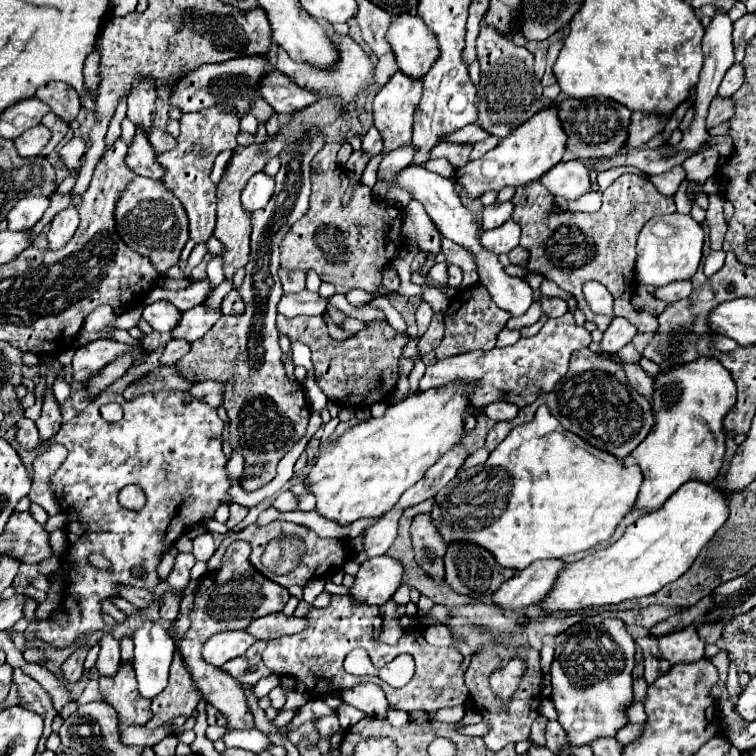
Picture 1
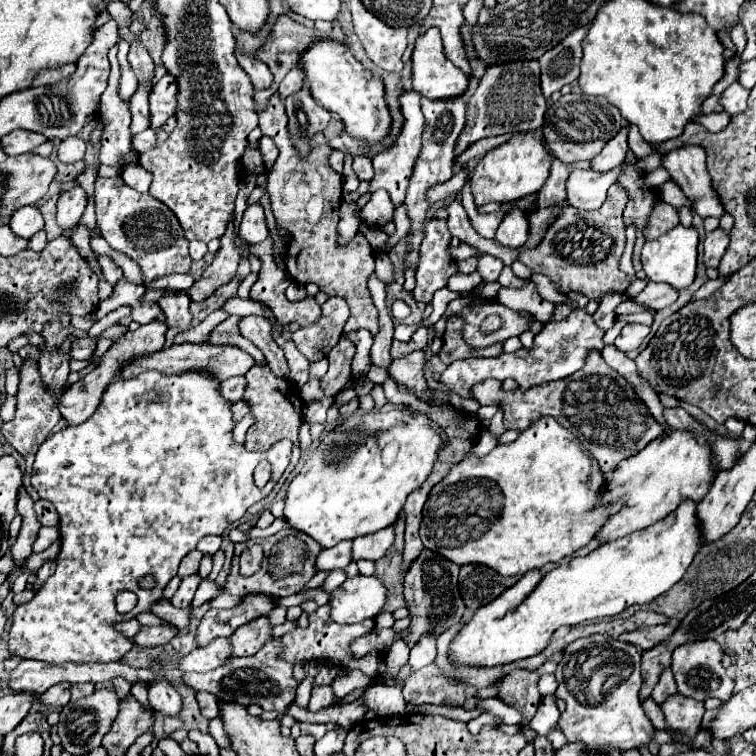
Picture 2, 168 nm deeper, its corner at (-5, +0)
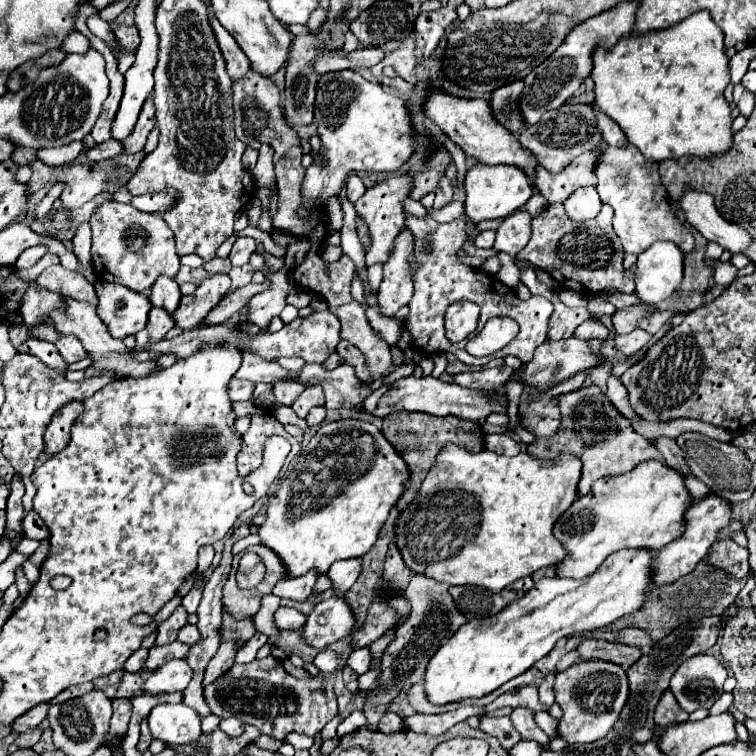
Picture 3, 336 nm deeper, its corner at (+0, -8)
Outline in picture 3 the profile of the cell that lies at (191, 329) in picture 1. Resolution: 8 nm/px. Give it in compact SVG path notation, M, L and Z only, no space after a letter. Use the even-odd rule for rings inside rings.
M160 276L156 280L156 284L150 288L150 302L152 302L152 306L164 308L170 316L178 308L180 298L182 298L182 294L178 290L178 284L172 278L168 278L168 276Z

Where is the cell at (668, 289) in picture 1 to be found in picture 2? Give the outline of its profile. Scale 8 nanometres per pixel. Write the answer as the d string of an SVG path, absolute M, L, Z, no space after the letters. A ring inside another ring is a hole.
M647 282L647 286L643 288L643 292L639 292L633 300L637 304L649 308L649 310L661 310L661 308L671 306L677 300L677 290L669 288L667 284Z

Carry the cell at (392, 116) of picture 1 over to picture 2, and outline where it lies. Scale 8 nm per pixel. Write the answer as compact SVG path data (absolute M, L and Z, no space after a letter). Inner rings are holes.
M409 90L409 92L403 92L401 94L401 110L403 110L403 116L405 116L405 126L403 126L403 132L399 134L397 138L397 144L381 154L377 154L373 158L373 168L375 168L375 176L371 178L369 182L369 194L377 192L379 188L387 190L389 196L391 196L391 202L393 206L401 206L403 200L405 200L405 192L407 192L407 186L409 186L409 178L411 178L411 172L413 172L413 164L421 152L421 132L423 132L423 114L421 114L421 96L415 92L415 90Z

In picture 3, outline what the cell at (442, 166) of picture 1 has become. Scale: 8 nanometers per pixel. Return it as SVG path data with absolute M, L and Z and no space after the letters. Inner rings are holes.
M596 150L584 152L560 174L552 174L536 164L536 188L550 204L564 202L576 188L596 186L596 172L592 172L592 164L596 164Z

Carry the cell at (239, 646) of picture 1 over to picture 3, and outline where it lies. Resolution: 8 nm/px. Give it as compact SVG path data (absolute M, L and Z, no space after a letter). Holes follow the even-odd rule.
M184 658L182 660L170 660L162 668L158 668L152 674L152 678L146 680L142 690L150 692L150 694L176 692L176 690L182 692L186 688L186 684L192 680L192 676L194 676L194 672Z

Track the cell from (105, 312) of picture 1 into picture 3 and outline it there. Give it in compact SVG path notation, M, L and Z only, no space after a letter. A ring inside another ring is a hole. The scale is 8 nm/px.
M72 142L68 146L60 146L60 148L40 150L38 158L48 166L66 166L80 156L80 150L82 150L82 142Z

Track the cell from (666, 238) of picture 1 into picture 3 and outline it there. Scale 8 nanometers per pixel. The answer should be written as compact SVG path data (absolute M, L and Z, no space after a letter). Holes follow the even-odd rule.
M654 242L636 262L636 296L646 304L658 304L680 290L684 278L684 254L674 242Z

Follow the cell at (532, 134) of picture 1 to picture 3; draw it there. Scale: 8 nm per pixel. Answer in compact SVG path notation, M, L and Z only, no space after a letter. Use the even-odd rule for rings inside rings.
M476 164L468 170L466 174L466 214L468 218L478 224L482 220L490 220L490 218L504 218L508 214L512 214L514 210L518 210L520 206L524 206L528 202L528 198L534 194L534 188L528 180L528 176L524 176L524 172L520 172L520 168L512 168L508 164L498 164L498 166L490 166L490 164Z

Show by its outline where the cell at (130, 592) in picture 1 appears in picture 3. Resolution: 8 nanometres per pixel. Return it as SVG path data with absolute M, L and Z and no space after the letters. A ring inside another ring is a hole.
M186 624L184 628L180 628L180 632L178 632L178 640L182 640L184 644L188 644L188 646L192 646L194 642L198 642L200 640L200 632L198 632L198 628L196 626L192 626L192 624Z

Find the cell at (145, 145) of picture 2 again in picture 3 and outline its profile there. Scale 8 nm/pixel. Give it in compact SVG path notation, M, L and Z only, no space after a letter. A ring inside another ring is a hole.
M108 140L100 146L94 146L88 150L88 158L94 160L94 162L100 162L100 160L108 160L108 158L116 158L116 156L122 156L124 154L124 146L120 140Z

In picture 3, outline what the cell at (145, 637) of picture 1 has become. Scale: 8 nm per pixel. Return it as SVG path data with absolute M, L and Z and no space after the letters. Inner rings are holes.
M158 704L148 714L150 732L154 738L164 740L168 746L194 744L200 730L200 716L186 704Z

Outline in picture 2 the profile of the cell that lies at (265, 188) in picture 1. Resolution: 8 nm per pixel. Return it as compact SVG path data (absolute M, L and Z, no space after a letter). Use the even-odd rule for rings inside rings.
M257 202L245 210L243 222L239 226L239 238L245 244L257 244L257 242L263 242L267 236L269 236L269 230L265 224L265 214L261 204Z

